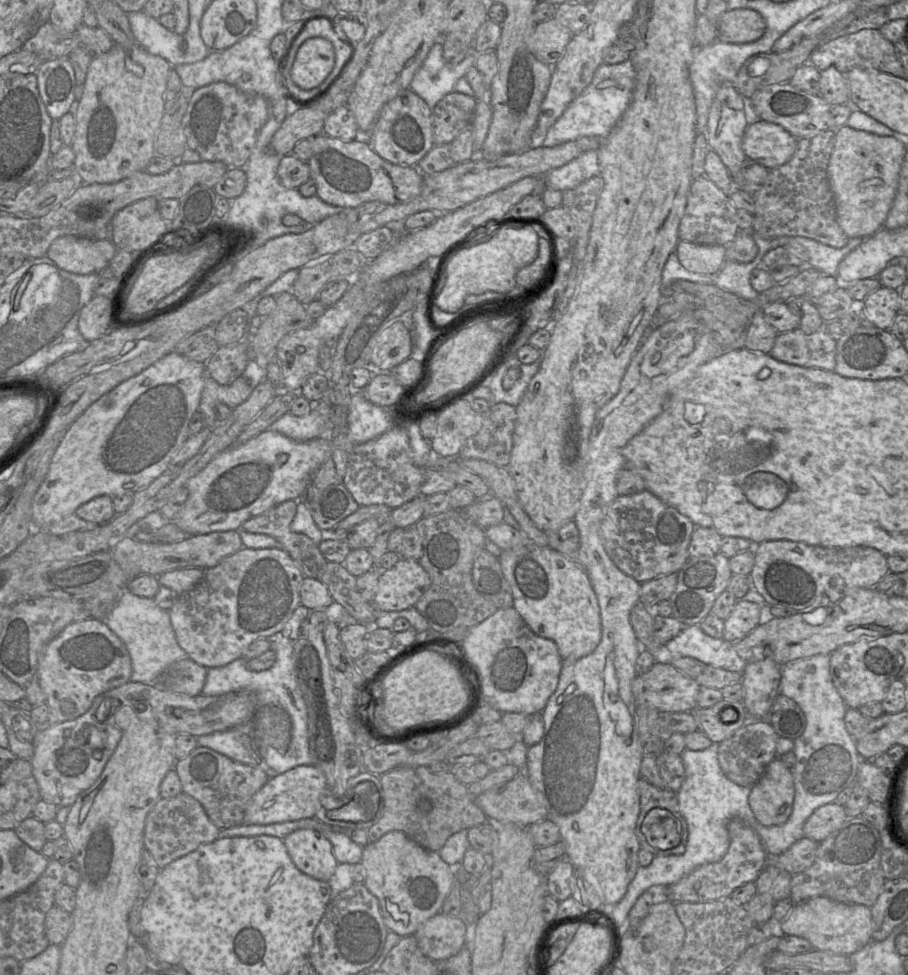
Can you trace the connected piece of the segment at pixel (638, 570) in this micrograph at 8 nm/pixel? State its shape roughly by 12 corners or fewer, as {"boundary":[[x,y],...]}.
{"boundary":[[648,490],[617,496],[600,526],[639,583],[678,573],[697,526]]}

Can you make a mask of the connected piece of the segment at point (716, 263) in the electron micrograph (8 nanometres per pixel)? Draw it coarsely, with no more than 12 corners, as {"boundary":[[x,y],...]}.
{"boundary":[[679,240],[675,252],[686,270],[717,274],[726,245]]}

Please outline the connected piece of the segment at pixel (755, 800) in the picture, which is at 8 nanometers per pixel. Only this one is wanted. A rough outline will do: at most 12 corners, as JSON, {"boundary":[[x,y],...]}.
{"boundary":[[776,757],[751,787],[748,802],[759,823],[789,819],[791,771]]}

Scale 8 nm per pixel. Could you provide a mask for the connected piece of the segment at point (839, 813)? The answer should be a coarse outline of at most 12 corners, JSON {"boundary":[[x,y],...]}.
{"boundary":[[843,805],[817,808],[804,835],[818,843],[848,819]]}

